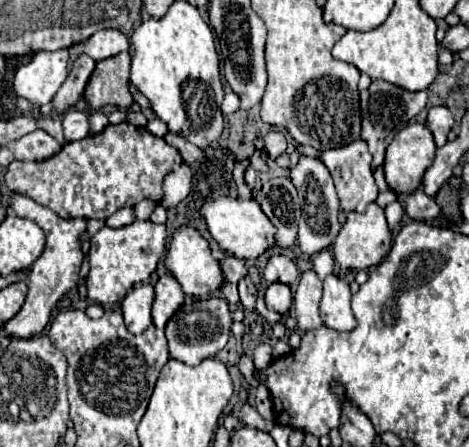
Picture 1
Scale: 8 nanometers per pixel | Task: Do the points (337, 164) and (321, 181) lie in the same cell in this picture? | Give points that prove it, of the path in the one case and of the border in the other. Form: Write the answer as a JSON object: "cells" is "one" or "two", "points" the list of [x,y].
{"cells":"two","points":[[320,157],[331,172],[336,192],[340,199],[338,220],[342,224]]}

